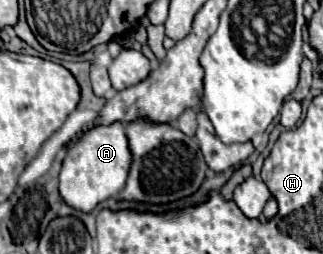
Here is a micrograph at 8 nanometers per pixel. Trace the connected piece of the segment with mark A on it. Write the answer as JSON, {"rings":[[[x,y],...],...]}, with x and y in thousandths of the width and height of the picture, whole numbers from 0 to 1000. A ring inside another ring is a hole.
{"rings":[[[347,484],[334,500],[297,500],[260,524],[229,571],[217,571],[186,673],[186,776],[204,807],[235,831],[279,839],[303,799],[359,776],[390,720],[402,665],[402,587],[378,484]]]}

